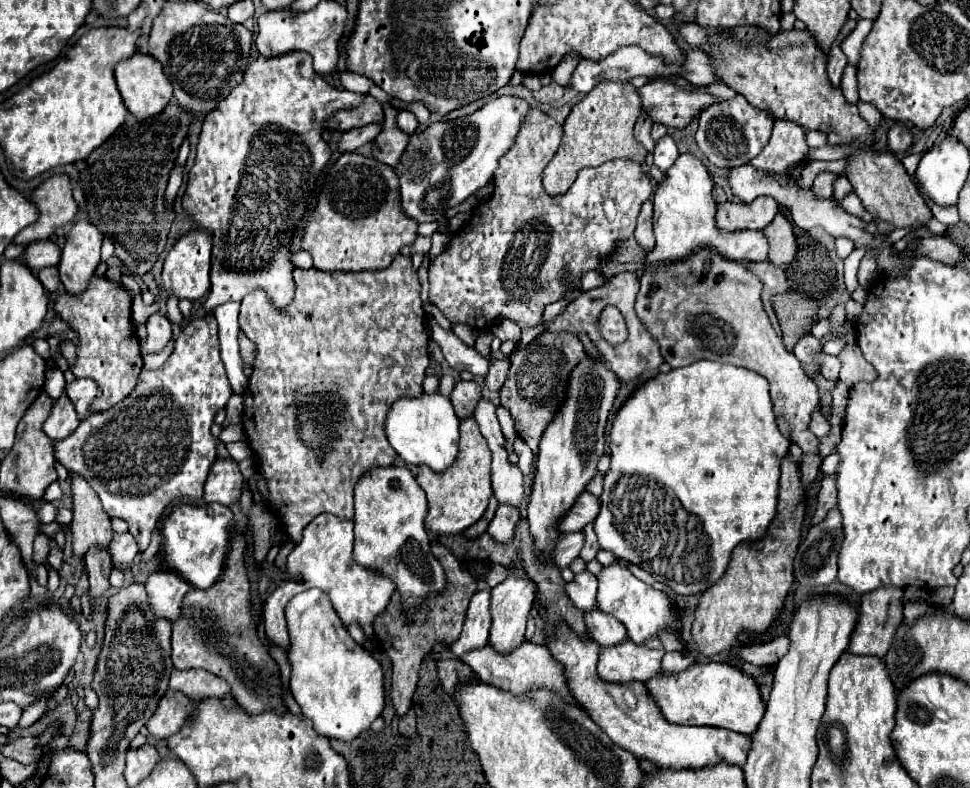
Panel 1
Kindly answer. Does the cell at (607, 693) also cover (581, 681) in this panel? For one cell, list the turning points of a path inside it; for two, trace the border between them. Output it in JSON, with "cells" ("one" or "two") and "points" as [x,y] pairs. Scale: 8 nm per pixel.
{"cells":"one","points":[[594,694]]}

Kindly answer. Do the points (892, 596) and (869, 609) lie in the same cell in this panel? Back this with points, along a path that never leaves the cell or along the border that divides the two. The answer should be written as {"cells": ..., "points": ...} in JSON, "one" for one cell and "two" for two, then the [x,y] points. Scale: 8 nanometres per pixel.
{"cells":"one","points":[[883,599],[871,612]]}

